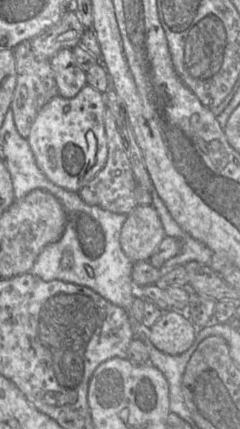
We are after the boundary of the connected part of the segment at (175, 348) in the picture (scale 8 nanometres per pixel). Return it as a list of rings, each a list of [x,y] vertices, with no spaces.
[[[164,311],[156,323],[147,330],[147,338],[161,352],[177,356],[194,343],[198,328],[186,313]]]

